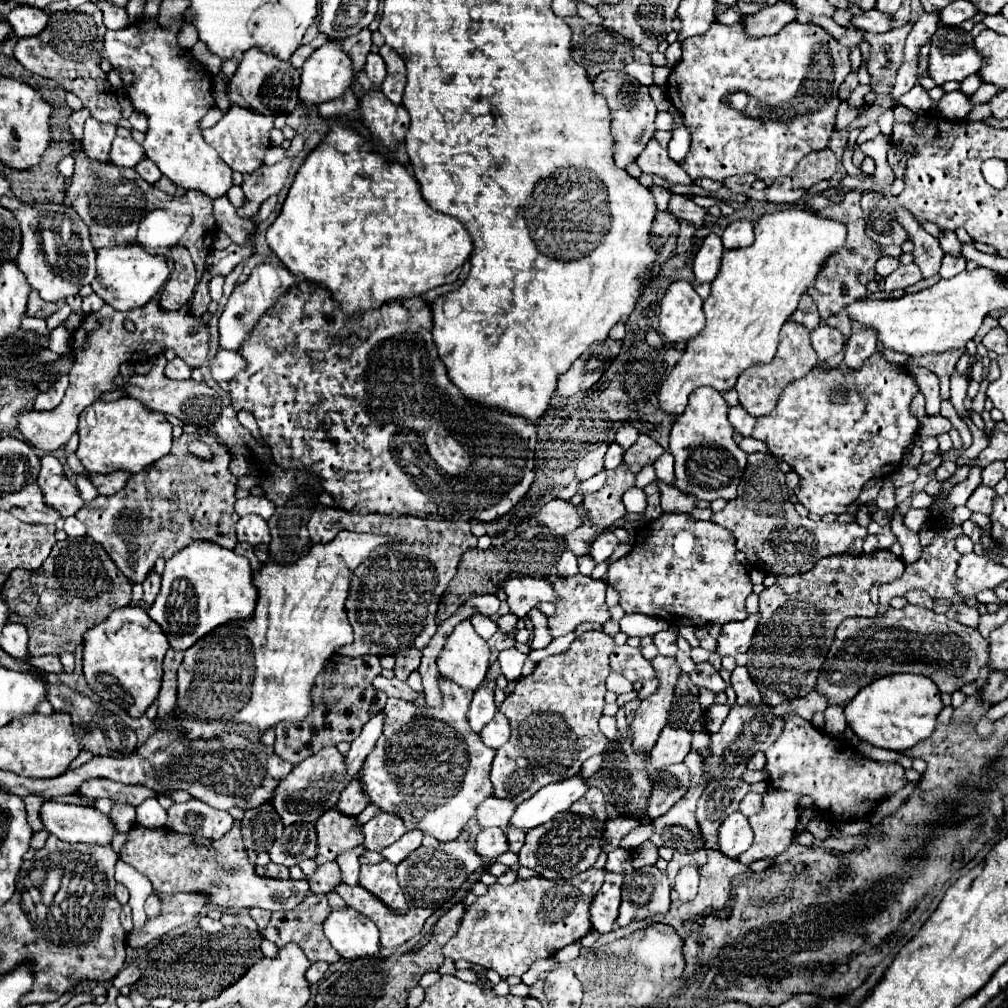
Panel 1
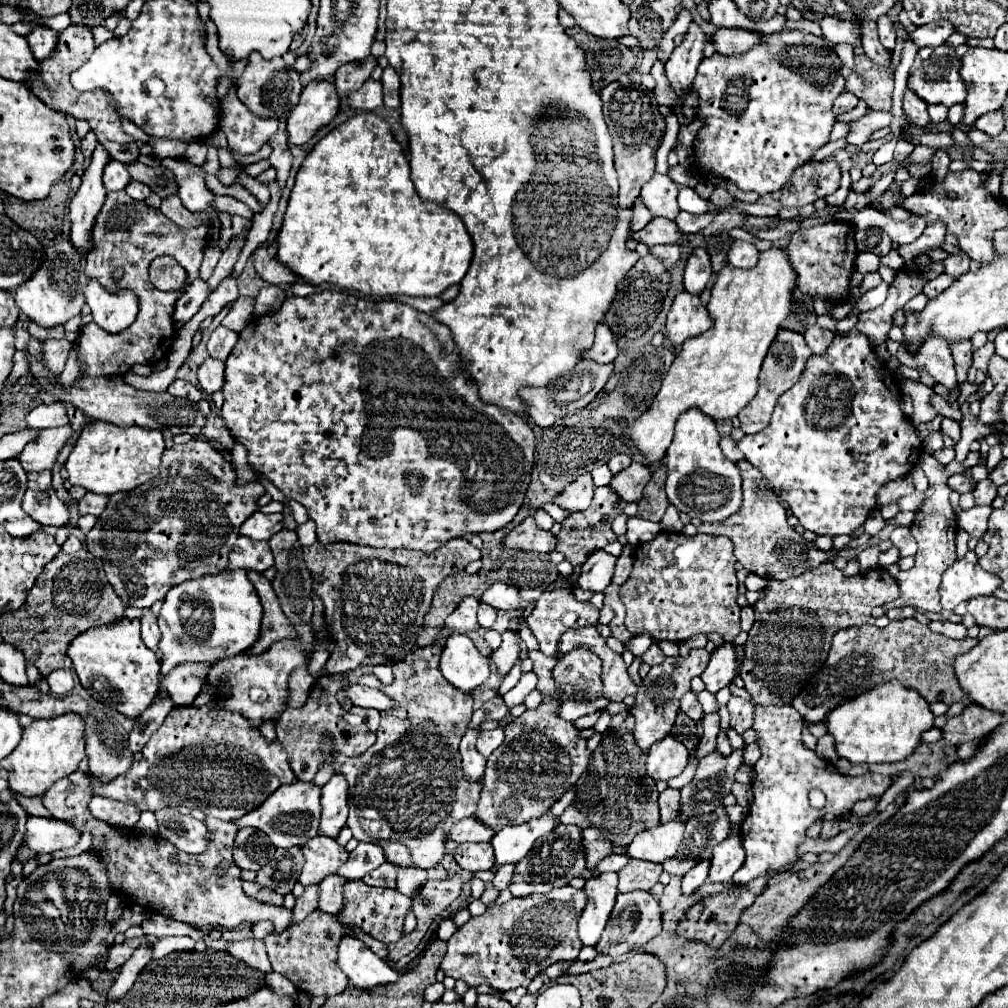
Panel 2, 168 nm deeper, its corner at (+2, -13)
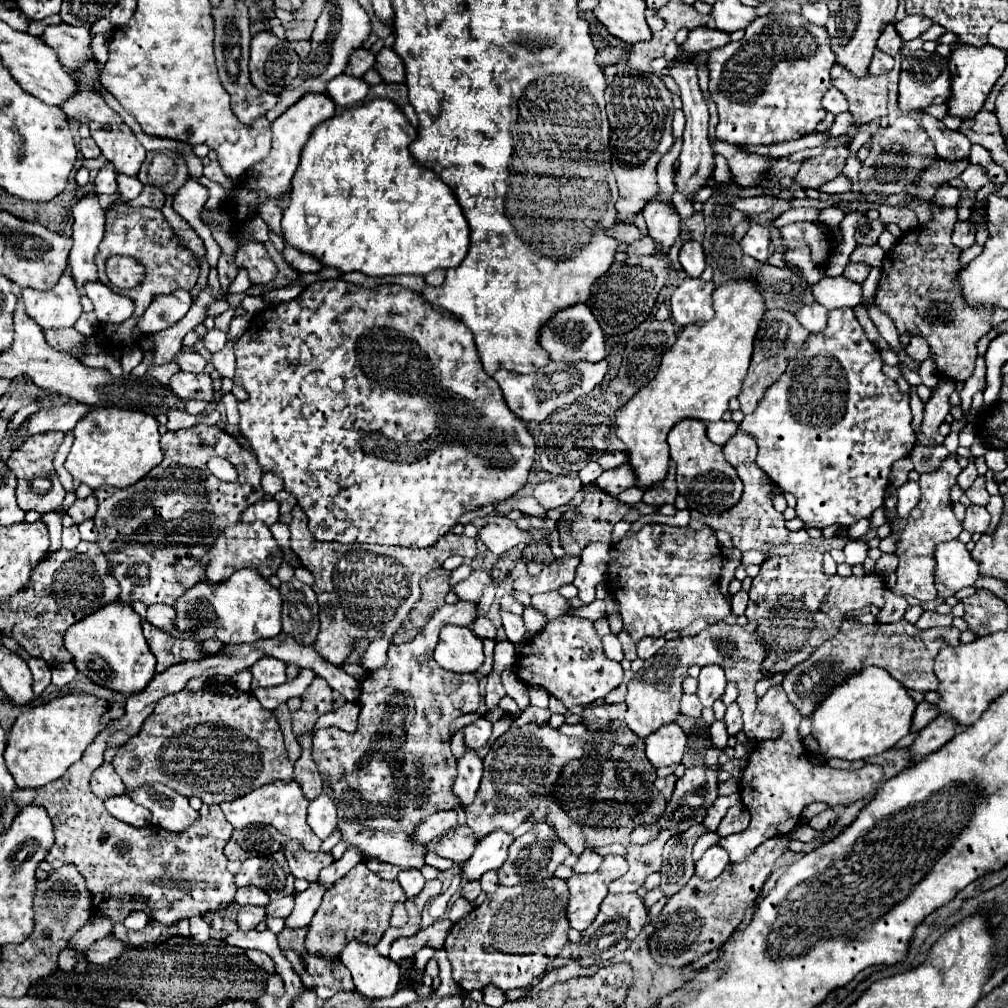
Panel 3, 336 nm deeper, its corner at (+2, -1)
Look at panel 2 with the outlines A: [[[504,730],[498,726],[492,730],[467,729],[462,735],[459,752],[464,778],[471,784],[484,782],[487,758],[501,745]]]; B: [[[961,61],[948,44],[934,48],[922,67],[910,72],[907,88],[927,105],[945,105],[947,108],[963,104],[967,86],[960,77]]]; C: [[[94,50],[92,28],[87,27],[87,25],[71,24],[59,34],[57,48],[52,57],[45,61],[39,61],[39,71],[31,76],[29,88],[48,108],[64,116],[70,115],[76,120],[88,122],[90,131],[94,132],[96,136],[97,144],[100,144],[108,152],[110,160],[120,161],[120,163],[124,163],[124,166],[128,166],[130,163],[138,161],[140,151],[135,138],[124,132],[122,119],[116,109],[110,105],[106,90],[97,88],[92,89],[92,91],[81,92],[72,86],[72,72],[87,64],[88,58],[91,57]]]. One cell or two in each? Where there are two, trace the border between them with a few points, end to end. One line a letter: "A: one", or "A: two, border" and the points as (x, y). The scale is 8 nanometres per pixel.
A: two, border (481, 730), (475, 739), (474, 745), (486, 758)
B: one
C: one

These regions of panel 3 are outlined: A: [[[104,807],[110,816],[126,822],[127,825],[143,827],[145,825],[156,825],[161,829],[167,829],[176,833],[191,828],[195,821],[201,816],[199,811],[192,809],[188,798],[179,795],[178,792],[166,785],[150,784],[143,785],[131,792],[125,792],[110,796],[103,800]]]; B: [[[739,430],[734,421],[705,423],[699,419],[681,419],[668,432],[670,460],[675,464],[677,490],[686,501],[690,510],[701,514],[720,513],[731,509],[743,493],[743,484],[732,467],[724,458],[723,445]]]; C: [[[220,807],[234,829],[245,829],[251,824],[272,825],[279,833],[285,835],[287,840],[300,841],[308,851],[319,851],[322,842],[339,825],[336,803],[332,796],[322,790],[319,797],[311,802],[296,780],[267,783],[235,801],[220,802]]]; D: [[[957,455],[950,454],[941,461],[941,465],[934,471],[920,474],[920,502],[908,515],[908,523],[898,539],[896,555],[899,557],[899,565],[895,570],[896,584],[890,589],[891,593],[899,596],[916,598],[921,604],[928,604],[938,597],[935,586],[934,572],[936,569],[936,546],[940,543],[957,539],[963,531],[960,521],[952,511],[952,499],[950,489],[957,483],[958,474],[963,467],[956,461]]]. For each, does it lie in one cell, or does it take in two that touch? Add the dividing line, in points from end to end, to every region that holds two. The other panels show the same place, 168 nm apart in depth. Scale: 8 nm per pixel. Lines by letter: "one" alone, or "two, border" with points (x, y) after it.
A: two, border (129, 792), (129, 796), (150, 813), (151, 823)
B: two, border (707, 423), (707, 436), (713, 442), (722, 446)
C: two, border (311, 802), (307, 806), (307, 823), (322, 841)
D: one

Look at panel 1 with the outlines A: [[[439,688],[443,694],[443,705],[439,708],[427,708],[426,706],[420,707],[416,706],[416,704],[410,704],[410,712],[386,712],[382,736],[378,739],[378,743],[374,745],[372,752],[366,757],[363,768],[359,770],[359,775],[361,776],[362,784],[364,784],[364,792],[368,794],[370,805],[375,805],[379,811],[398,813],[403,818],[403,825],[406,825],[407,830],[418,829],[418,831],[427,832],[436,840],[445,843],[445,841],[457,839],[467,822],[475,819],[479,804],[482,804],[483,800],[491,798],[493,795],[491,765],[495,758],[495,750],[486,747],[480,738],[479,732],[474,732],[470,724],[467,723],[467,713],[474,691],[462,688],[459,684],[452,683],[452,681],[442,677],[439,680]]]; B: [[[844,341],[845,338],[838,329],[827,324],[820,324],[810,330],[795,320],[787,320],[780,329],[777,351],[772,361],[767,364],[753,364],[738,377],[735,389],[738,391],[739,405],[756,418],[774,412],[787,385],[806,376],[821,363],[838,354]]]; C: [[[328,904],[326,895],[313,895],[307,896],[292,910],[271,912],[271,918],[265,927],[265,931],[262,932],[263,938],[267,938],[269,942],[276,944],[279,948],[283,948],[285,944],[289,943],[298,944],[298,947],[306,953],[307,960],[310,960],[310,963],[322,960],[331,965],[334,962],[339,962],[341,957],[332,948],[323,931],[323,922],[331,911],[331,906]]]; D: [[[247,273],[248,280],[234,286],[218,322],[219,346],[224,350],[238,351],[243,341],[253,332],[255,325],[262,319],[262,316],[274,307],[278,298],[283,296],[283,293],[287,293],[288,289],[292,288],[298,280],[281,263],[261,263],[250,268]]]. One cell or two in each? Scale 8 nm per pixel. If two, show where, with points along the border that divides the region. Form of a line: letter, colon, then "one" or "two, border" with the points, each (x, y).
A: one
B: two, border (811, 330), (810, 343), (820, 363)
C: one
D: one

